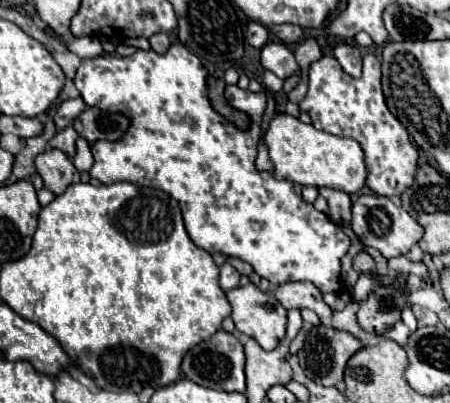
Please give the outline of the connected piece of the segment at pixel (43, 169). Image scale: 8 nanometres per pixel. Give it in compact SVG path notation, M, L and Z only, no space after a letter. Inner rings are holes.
M58 149L44 151L36 159L36 171L40 173L44 187L54 195L62 195L68 185L80 183L80 173L72 161Z

